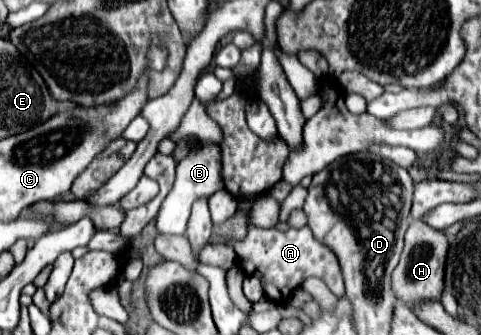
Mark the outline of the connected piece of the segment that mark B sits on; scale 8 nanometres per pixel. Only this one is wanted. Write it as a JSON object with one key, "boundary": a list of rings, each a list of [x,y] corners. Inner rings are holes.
{"boundary":[[[198,143],[192,147],[192,151],[178,163],[176,167],[176,181],[172,191],[166,195],[160,211],[158,211],[158,219],[156,219],[156,227],[160,233],[168,235],[184,235],[186,233],[186,223],[190,217],[190,207],[194,203],[194,199],[198,197],[210,197],[216,191],[222,189],[222,175],[220,175],[220,161],[222,161],[222,151],[216,143]]]}

